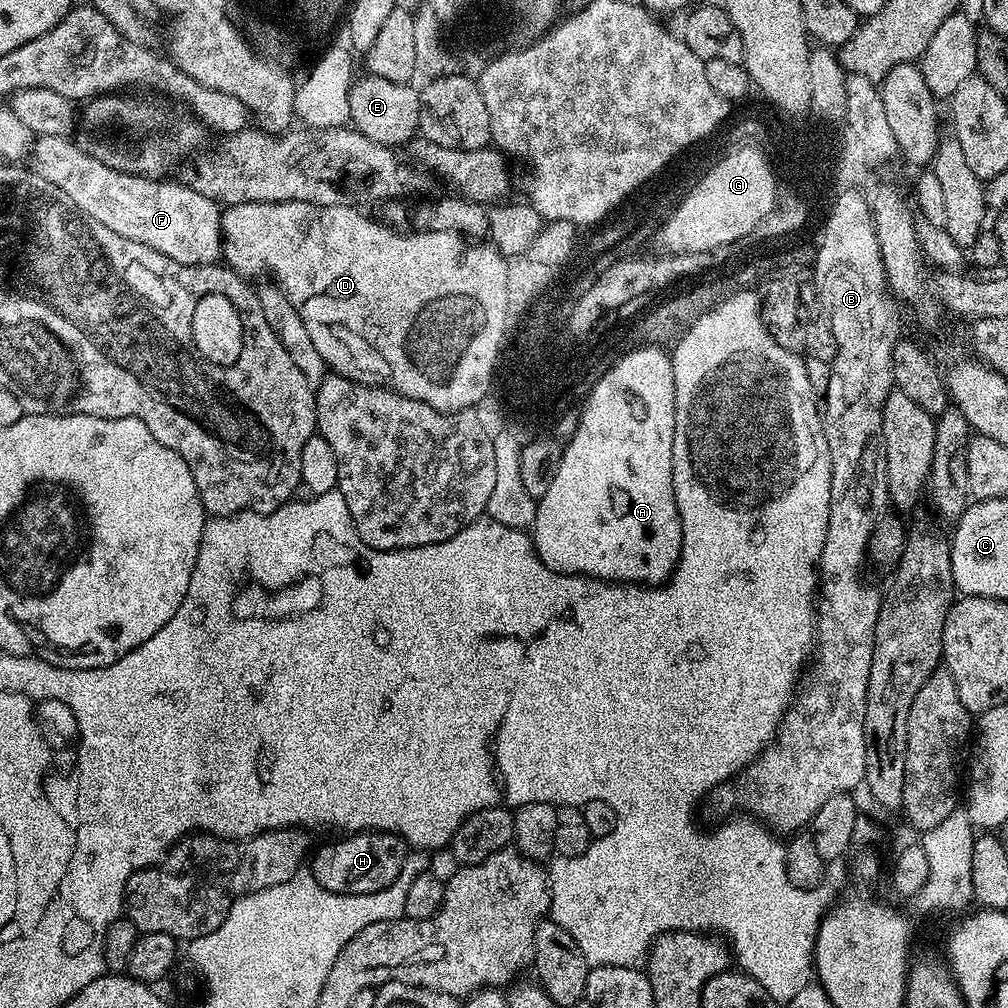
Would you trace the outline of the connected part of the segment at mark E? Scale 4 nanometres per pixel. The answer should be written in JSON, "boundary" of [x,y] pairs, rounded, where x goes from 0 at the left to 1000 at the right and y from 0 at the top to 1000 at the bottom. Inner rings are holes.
{"boundary":[[[368,73],[354,74],[347,89],[347,123],[353,130],[363,133],[376,143],[398,145],[417,127],[419,95],[405,81],[384,79]]]}

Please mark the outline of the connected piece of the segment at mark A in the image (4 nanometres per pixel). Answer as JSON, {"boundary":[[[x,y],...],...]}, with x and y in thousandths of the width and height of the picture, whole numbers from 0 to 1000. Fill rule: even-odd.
{"boundary":[[[632,351],[613,364],[606,373],[599,376],[590,394],[584,400],[584,410],[579,417],[570,418],[571,434],[560,440],[560,449],[556,455],[554,471],[550,473],[550,482],[542,486],[539,496],[532,501],[532,519],[530,521],[530,539],[536,557],[552,567],[562,567],[572,571],[589,569],[592,575],[614,577],[616,579],[638,579],[648,577],[656,580],[667,570],[671,559],[675,557],[677,546],[677,522],[675,511],[669,502],[667,490],[667,422],[669,420],[669,390],[667,387],[666,356],[649,351]]]}

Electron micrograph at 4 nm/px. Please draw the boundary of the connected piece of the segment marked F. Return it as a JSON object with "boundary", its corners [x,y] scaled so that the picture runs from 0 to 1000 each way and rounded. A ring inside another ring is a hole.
{"boundary":[[[65,135],[39,136],[34,143],[34,170],[62,188],[77,209],[101,220],[101,224],[109,224],[121,236],[141,240],[165,252],[165,256],[173,256],[173,260],[212,262],[219,257],[219,203],[196,192],[186,182],[173,183],[169,177],[150,179],[113,169],[90,150],[82,151],[73,140]]]}

